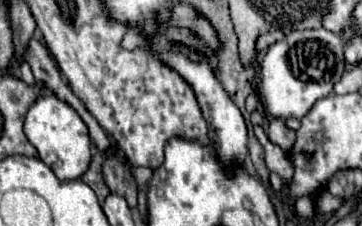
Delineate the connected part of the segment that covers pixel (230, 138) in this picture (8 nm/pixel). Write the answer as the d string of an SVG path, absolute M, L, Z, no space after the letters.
M154 38L152 40L152 48L158 50L160 58L170 64L174 70L178 70L182 74L182 78L194 88L196 92L196 98L198 98L198 104L200 104L200 110L208 122L208 130L210 130L210 138L214 140L214 146L218 150L218 158L226 158L226 162L246 162L246 156L248 156L248 134L246 134L246 122L240 114L240 110L236 108L236 104L228 98L228 94L224 92L224 88L220 86L218 78L214 76L212 68L208 66L208 62L190 62L186 60L184 56L180 54L172 54L168 48L170 48L170 42L164 40L164 38Z

